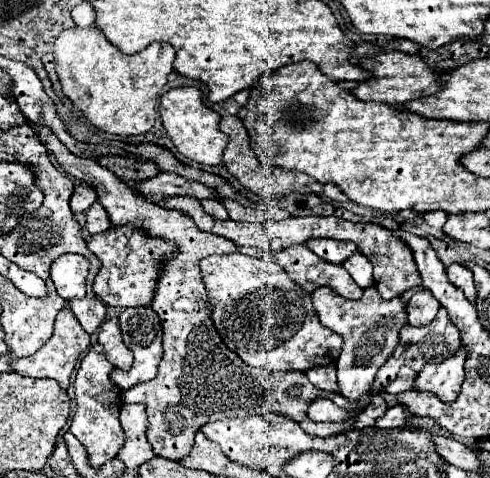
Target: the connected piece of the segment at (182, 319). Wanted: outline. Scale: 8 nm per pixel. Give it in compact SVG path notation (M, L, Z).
M37 127L37 137L41 145L47 147L51 155L55 155L57 163L63 171L85 185L93 187L99 203L107 209L113 225L135 225L145 229L149 235L163 237L173 241L179 249L175 259L165 263L163 275L157 283L157 293L151 303L153 311L161 317L163 325L163 359L159 365L159 375L153 381L139 383L127 391L121 391L123 403L145 403L147 407L147 441L153 447L153 453L171 461L179 461L189 455L193 447L195 433L209 421L225 419L225 417L247 417L247 415L285 415L299 423L307 433L317 437L331 437L339 431L345 431L345 425L335 423L315 423L307 417L307 407L319 395L329 397L339 407L345 407L347 401L337 393L319 391L303 371L267 371L245 365L233 351L225 347L219 333L213 327L207 291L201 281L199 261L213 253L233 253L237 247L211 233L203 233L195 227L195 223L179 213L163 209L143 197L139 197L127 183L117 179L109 169L97 165L93 159L81 159L73 155L49 127Z

